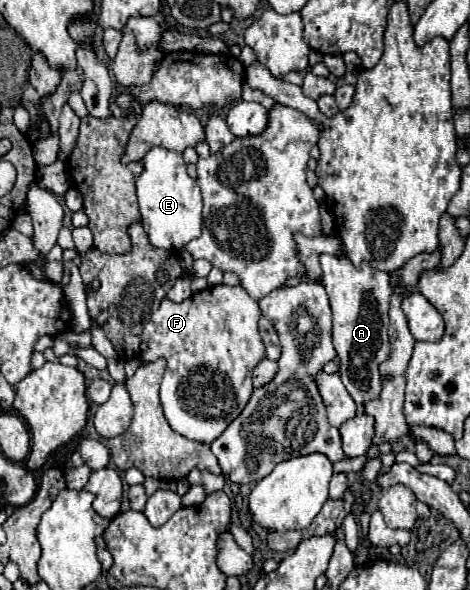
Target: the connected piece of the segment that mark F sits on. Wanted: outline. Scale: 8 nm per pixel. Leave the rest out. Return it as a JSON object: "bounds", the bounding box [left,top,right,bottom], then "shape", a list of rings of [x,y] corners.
{"bounds":[142,285,264,443],"shape":[[[240,285],[206,287],[204,291],[194,293],[194,297],[186,299],[184,303],[170,303],[168,299],[164,299],[152,313],[142,331],[142,341],[148,345],[142,359],[156,361],[164,357],[168,361],[160,387],[160,401],[164,407],[164,415],[176,433],[200,443],[212,443],[242,413],[254,389],[252,371],[264,359],[264,343],[258,333],[258,319],[258,301],[254,301]]]}

